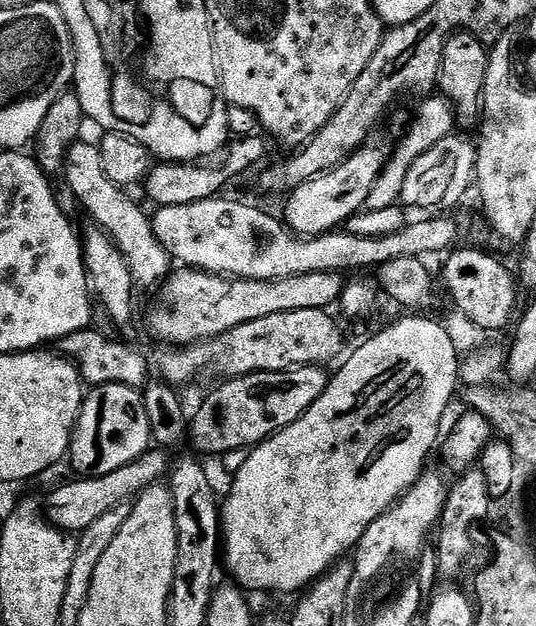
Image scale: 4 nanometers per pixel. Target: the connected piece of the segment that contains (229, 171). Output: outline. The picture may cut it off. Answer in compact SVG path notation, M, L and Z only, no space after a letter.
M260 134L257 135L251 136L250 139L241 139L238 143L230 142L223 152L225 160L222 163L209 163L210 161L166 163L161 161L150 166L149 176L145 178L143 184L146 197L153 202L154 208L158 208L167 205L191 205L195 201L207 201L220 196L224 192L221 190L224 189L228 179L251 170L264 157L266 140Z

